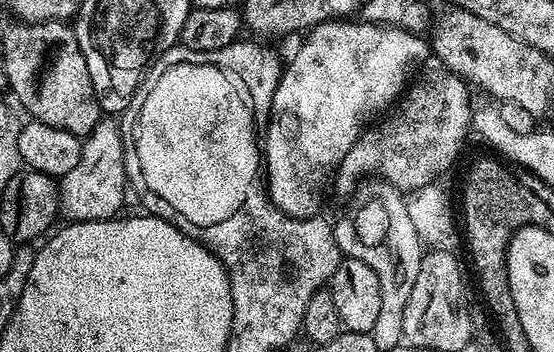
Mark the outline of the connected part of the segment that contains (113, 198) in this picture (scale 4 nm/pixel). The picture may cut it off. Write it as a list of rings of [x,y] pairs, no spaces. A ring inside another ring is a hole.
[[[102,117],[92,132],[83,139],[81,156],[71,173],[60,176],[62,216],[66,220],[86,223],[96,219],[112,219],[124,208],[127,180],[125,150],[121,140],[121,123],[113,117]]]

